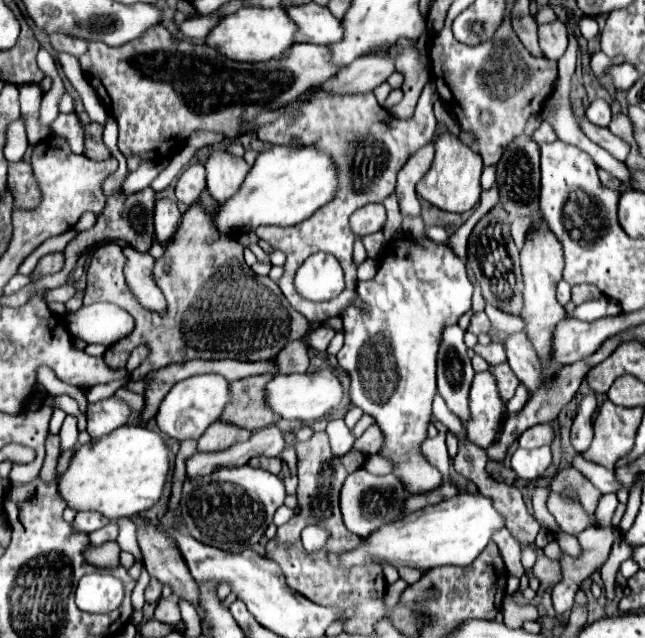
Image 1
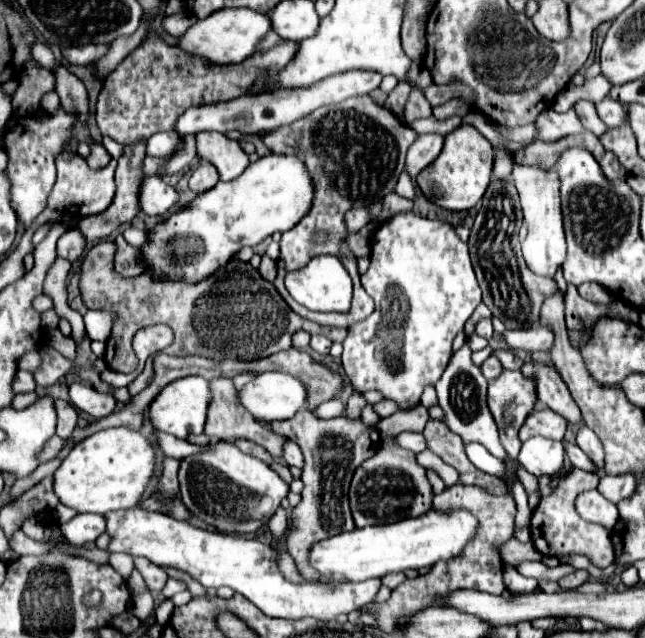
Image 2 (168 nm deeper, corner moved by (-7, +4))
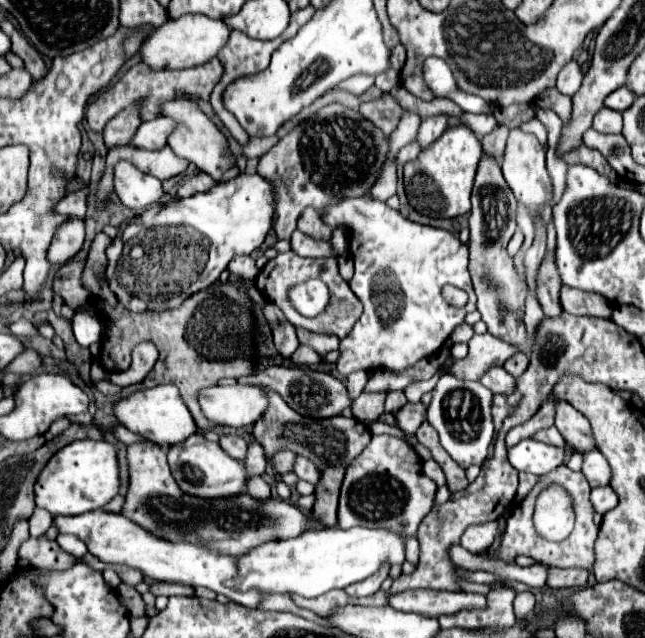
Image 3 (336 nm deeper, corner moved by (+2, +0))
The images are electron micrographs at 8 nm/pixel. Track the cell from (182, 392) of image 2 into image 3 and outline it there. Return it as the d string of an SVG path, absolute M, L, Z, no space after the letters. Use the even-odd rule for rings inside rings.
M168 384L168 386L156 386L156 388L144 388L144 390L136 390L130 396L118 400L112 408L116 420L126 426L128 430L132 430L134 434L140 434L146 440L158 442L162 446L172 446L178 444L182 440L186 440L188 436L192 436L194 432L198 432L198 426L194 424L190 410L186 408L186 404L182 402L178 388Z

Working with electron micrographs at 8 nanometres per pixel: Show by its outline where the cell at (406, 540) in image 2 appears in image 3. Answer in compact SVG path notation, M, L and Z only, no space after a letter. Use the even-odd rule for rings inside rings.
M322 528L304 532L298 538L260 544L238 560L238 578L230 580L230 588L238 592L260 590L262 594L298 594L316 598L334 588L346 588L372 576L380 564L404 564L404 536L388 530L368 528Z

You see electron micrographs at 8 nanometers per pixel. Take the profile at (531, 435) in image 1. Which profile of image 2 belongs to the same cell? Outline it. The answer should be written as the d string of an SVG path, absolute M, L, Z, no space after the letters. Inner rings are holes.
M539 408L529 414L525 424L519 430L521 442L533 438L533 436L545 436L551 440L563 440L567 430L567 420L553 412L551 408Z

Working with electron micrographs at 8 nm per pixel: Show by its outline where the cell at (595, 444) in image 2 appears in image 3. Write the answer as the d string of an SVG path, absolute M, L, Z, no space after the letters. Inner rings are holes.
M592 450L592 452L584 454L582 474L586 476L586 480L590 482L592 488L610 484L610 466L608 466L606 458L598 450Z

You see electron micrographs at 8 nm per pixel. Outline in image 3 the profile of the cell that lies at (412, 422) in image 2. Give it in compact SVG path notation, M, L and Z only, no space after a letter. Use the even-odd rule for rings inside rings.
M408 402L402 410L396 412L398 426L404 432L416 432L420 428L420 424L424 422L424 418L426 418L426 406L422 402L416 402L416 404Z

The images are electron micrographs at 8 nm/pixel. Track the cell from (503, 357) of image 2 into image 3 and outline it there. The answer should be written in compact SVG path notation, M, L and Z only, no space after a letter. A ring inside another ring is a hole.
M516 352L514 356L510 356L504 364L504 368L512 374L512 376L522 376L522 372L528 368L528 356L524 352Z

